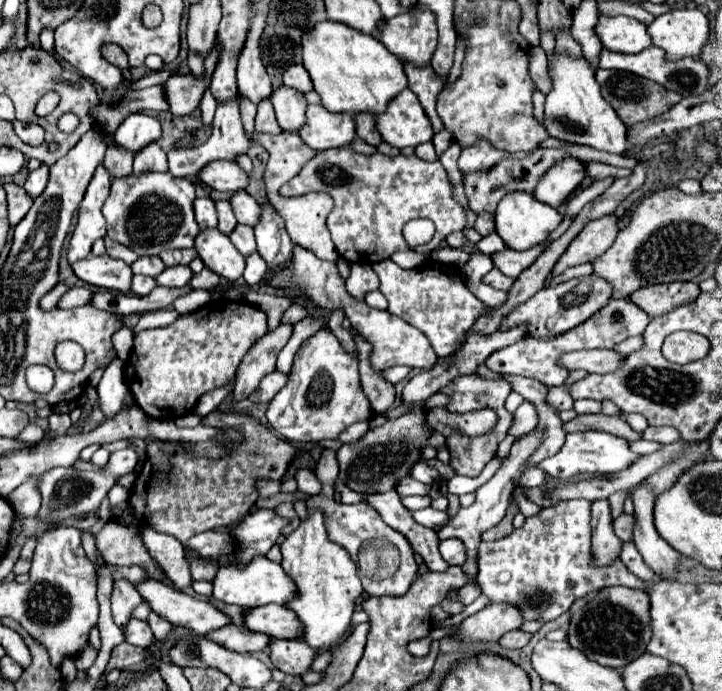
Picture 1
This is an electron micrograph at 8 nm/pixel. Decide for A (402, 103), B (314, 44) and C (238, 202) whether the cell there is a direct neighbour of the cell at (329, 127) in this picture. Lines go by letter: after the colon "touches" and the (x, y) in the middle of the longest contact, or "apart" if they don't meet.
A: apart
B: touches (336, 112)
C: apart

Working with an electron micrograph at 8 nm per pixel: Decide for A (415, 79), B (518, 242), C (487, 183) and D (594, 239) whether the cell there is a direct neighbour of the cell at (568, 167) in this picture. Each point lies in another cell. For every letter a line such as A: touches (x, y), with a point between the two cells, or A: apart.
A: apart
B: touches (543, 202)
C: touches (547, 171)
D: apart

